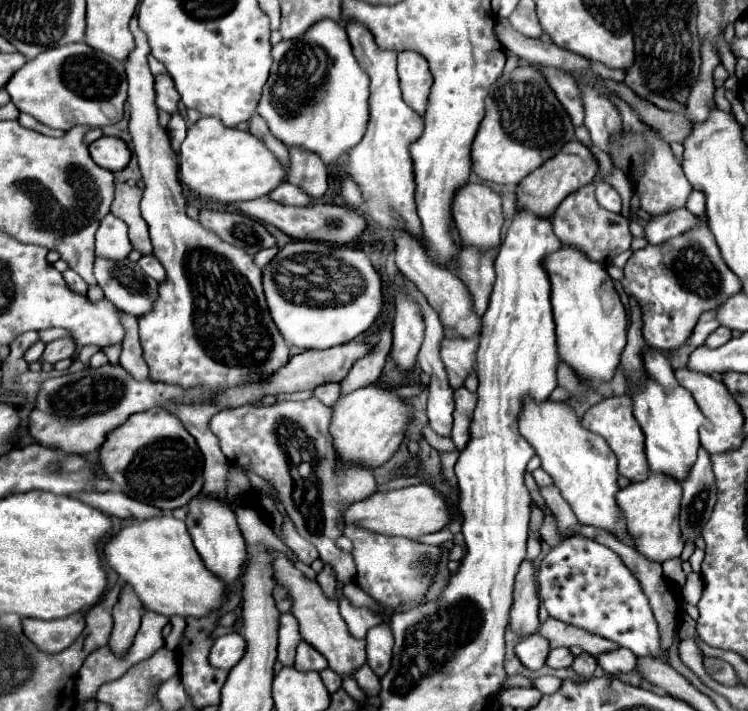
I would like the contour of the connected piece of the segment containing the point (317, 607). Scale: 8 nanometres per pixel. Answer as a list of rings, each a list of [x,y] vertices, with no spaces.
[[[276,552],[276,560],[272,562],[272,566],[276,572],[276,582],[290,590],[290,596],[294,600],[292,614],[298,618],[302,638],[308,644],[312,644],[320,654],[324,654],[324,658],[328,660],[328,666],[334,672],[338,672],[340,676],[352,674],[358,666],[362,666],[366,662],[366,644],[364,644],[364,640],[356,640],[354,636],[350,636],[350,632],[344,624],[344,618],[338,612],[338,602],[334,598],[324,596],[318,582],[310,582],[300,570],[296,570],[288,562],[288,558],[284,554]]]

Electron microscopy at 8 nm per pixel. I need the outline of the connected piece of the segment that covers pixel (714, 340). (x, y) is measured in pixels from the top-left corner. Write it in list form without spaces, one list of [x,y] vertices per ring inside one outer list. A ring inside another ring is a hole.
[[[720,326],[718,330],[714,330],[714,332],[708,336],[708,340],[706,340],[706,346],[710,346],[710,348],[716,348],[716,346],[722,346],[722,344],[726,344],[730,338],[732,338],[732,330],[730,330],[730,328],[724,328],[724,326]]]

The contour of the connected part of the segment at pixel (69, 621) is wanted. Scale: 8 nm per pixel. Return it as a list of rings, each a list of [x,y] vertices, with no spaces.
[[[80,612],[60,620],[32,620],[22,618],[24,636],[44,652],[60,652],[68,648],[84,630],[84,616]]]

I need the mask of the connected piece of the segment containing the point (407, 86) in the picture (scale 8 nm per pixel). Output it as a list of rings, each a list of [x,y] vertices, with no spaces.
[[[400,52],[398,76],[400,76],[404,102],[422,116],[432,86],[432,74],[428,70],[428,62],[416,52]]]

